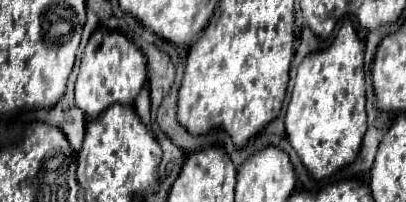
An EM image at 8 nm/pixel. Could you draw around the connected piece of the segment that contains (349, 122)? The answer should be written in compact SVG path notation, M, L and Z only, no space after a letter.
M350 21L342 23L328 49L308 53L300 63L284 123L292 147L314 179L328 177L354 161L368 125L364 97L364 43Z

